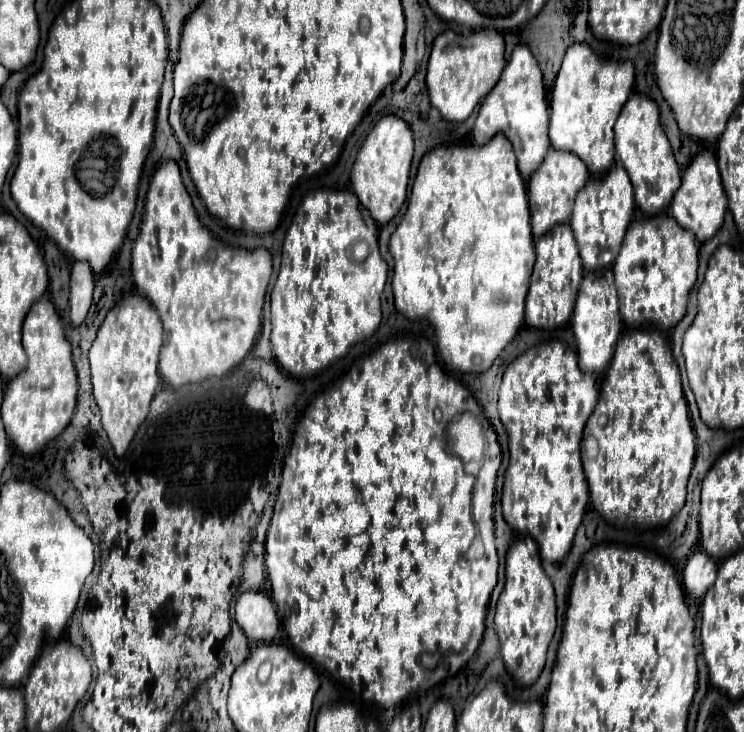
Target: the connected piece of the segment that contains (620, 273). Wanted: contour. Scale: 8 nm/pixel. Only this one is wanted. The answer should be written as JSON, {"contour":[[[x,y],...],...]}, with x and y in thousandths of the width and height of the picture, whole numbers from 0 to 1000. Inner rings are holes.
{"contour":[[[895,292],[855,298],[841,314],[836,339],[823,361],[833,429],[844,445],[901,451],[917,437],[925,402],[938,377],[938,328]]]}

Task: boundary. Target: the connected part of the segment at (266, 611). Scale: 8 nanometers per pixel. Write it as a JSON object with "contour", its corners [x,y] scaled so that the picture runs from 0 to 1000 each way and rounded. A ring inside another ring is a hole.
{"contour":[[[331,806],[317,825],[317,850],[336,877],[363,877],[376,858],[368,820],[347,806]]]}

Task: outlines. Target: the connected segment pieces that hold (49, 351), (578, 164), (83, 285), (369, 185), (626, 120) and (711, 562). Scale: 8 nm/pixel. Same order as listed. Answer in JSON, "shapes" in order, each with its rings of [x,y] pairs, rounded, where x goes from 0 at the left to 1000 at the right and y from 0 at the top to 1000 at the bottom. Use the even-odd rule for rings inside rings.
{"shapes":[[[[56,404],[54,410],[48,410],[48,415],[35,429],[35,437],[30,445],[30,467],[32,467],[32,478],[38,484],[38,497],[24,514],[19,514],[16,519],[8,522],[5,549],[3,549],[3,577],[8,582],[12,602],[27,617],[48,620],[59,612],[62,604],[75,598],[91,582],[97,563],[102,557],[102,538],[105,538],[105,519],[102,519],[105,511],[102,511],[102,503],[97,495],[97,470],[91,467],[83,437],[65,404]]],[[[739,199],[734,216],[728,219],[726,230],[715,235],[710,243],[710,273],[712,273],[712,292],[715,292],[715,317],[718,322],[728,322],[728,317],[737,317],[750,303],[763,303],[766,290],[772,281],[772,268],[782,251],[790,246],[790,230],[788,224],[772,210],[761,205],[747,205]]],[[[99,355],[97,361],[97,383],[94,383],[94,437],[97,443],[110,443],[121,413],[124,413],[124,396],[126,396],[126,372],[121,361]]],[[[513,158],[508,169],[497,178],[492,186],[489,197],[484,199],[478,210],[478,221],[473,227],[470,249],[473,257],[489,284],[500,292],[500,298],[508,306],[524,303],[540,279],[546,276],[546,260],[548,260],[548,243],[551,243],[551,227],[554,227],[554,213],[556,213],[556,191],[554,191],[554,178],[551,172],[530,158]]],[[[849,128],[836,145],[836,153],[825,172],[828,219],[841,230],[847,249],[852,251],[852,270],[863,290],[890,290],[898,284],[906,262],[914,251],[914,230],[906,219],[901,194],[887,169],[887,148],[868,128]]],[[[944,749],[933,751],[917,781],[917,798],[922,809],[935,817],[944,817],[952,809],[954,798],[960,798],[962,779],[965,779],[965,768],[957,760],[949,760]]]]}

